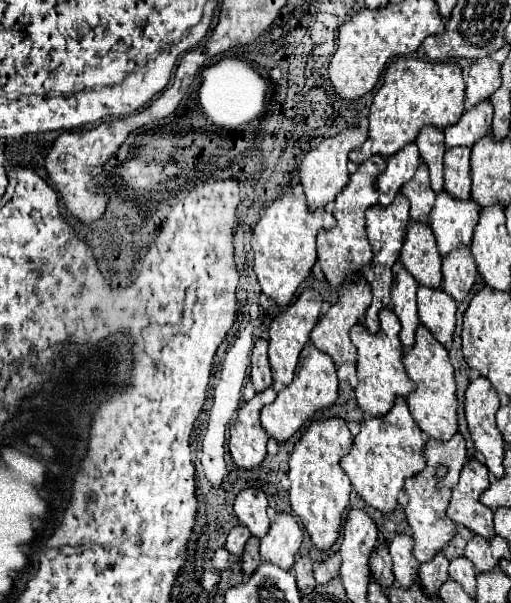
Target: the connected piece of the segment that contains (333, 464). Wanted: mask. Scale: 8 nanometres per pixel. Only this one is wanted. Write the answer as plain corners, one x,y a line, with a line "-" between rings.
327,417
311,421
309,427
303,431
301,439
295,443
291,459
289,459
289,499
293,513
301,519
311,541
317,549
329,549
335,539
339,537
341,519
349,505
351,495
351,481
347,473
343,473
339,461
343,455
349,453
353,437
349,433
347,423
341,417

